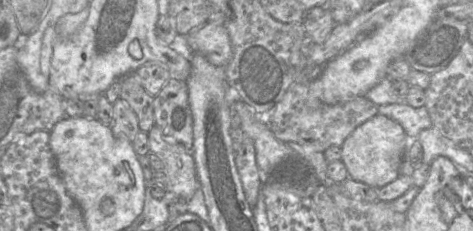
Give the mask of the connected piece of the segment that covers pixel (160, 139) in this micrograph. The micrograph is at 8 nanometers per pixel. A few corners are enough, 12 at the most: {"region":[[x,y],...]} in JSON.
{"region":[[157,125],[149,151],[163,162],[167,191],[188,202],[198,185],[192,153]]}

